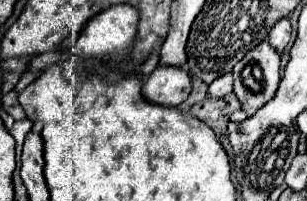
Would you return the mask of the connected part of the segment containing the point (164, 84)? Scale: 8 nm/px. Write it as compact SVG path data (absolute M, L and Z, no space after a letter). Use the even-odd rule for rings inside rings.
M158 65L142 85L142 95L158 105L178 107L192 91L190 73L182 67Z

